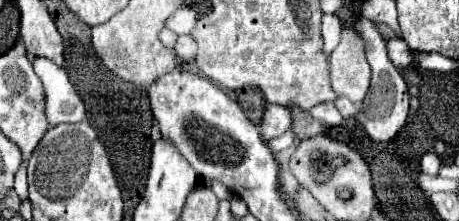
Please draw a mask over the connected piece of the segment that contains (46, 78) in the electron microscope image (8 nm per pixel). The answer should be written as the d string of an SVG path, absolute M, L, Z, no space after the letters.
M36 57L34 73L44 85L44 95L46 95L44 113L50 127L56 127L58 123L80 123L86 119L84 103L78 97L74 85L70 83L62 67L56 67L44 57Z

